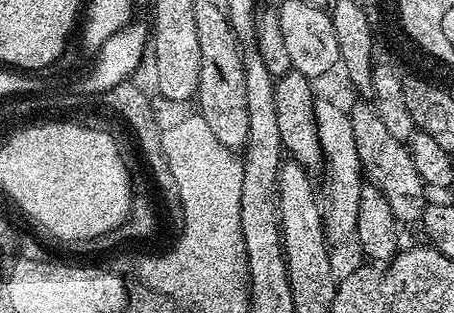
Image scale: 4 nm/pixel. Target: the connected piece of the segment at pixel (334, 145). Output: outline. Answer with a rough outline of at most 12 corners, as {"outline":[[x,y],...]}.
{"outline":[[314,114],[326,169],[326,235],[351,240],[364,174],[350,114]]}

